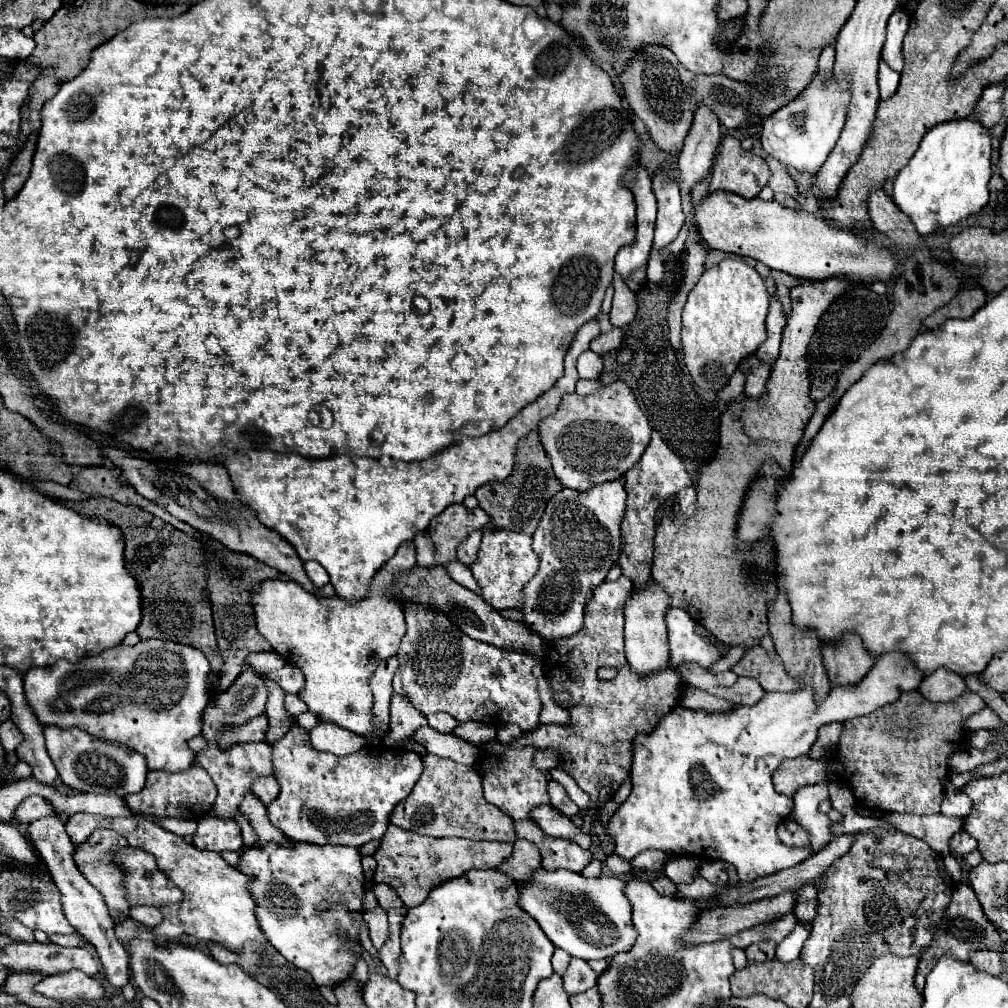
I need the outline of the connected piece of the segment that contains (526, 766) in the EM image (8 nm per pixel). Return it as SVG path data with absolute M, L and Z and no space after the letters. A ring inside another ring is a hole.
M508 746L502 754L484 754L480 758L480 766L484 770L482 774L482 786L484 786L484 798L498 806L504 814L508 814L514 822L518 820L530 820L530 812L536 806L550 804L548 800L548 778L542 770L534 766L534 748L520 746L512 748Z

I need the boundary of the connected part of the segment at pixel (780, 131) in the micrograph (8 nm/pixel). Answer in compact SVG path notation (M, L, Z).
M816 74L798 100L776 110L772 116L768 116L762 122L760 142L764 150L770 156L774 156L780 164L790 166L800 174L816 176L816 172L820 172L824 160L832 152L844 128L844 116L846 116L846 106L848 106L846 84L848 80L836 80L834 76L830 76L828 82L824 82Z

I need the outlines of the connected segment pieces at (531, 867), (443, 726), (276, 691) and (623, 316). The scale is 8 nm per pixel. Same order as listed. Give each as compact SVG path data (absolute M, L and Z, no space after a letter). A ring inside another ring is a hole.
M516 840L514 842L514 852L504 864L500 864L500 872L506 876L512 876L514 880L528 880L530 874L540 866L540 852L536 844L528 840Z
M440 712L440 714L432 714L428 716L428 726L434 728L436 732L442 732L442 734L450 734L452 728L456 726L458 722L452 720L452 716L448 716L446 712Z
M266 680L270 684L270 696L268 696L268 706L266 706L266 716L268 716L268 732L266 732L266 744L274 744L276 740L280 740L286 734L286 726L288 726L288 712L284 710L284 690Z
M618 273L613 276L614 302L610 310L610 322L614 326L626 326L636 316L636 294L622 282Z

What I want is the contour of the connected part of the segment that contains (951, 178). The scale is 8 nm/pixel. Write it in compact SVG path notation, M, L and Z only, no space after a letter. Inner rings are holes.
M974 118L934 126L922 138L916 154L894 178L894 204L912 220L918 234L958 224L988 204L992 136Z

